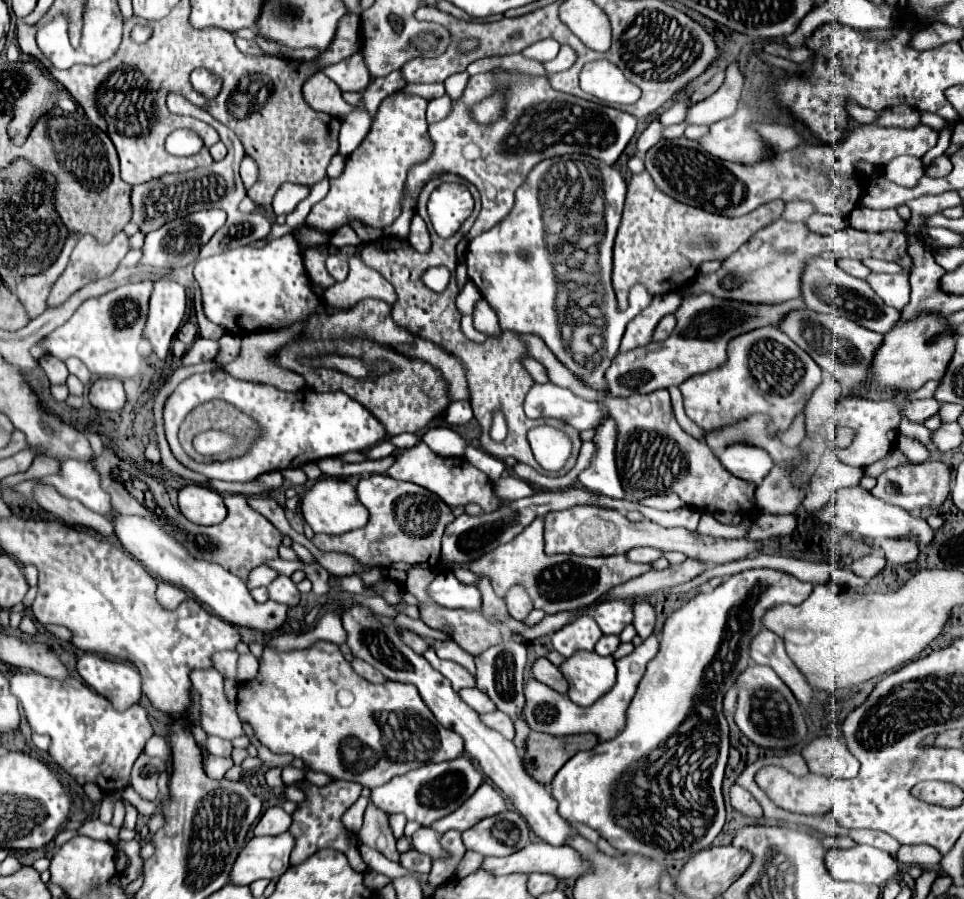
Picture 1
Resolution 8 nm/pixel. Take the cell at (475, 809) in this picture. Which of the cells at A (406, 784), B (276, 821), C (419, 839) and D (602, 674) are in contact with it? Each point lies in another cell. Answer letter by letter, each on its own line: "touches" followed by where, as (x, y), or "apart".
A: touches (458, 806)
B: apart
C: touches (435, 830)
D: apart

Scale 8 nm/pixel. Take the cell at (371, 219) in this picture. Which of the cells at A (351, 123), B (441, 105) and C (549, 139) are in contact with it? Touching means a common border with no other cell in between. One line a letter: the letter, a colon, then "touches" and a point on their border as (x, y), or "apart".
A: touches (361, 141)
B: touches (425, 113)
C: touches (409, 171)

